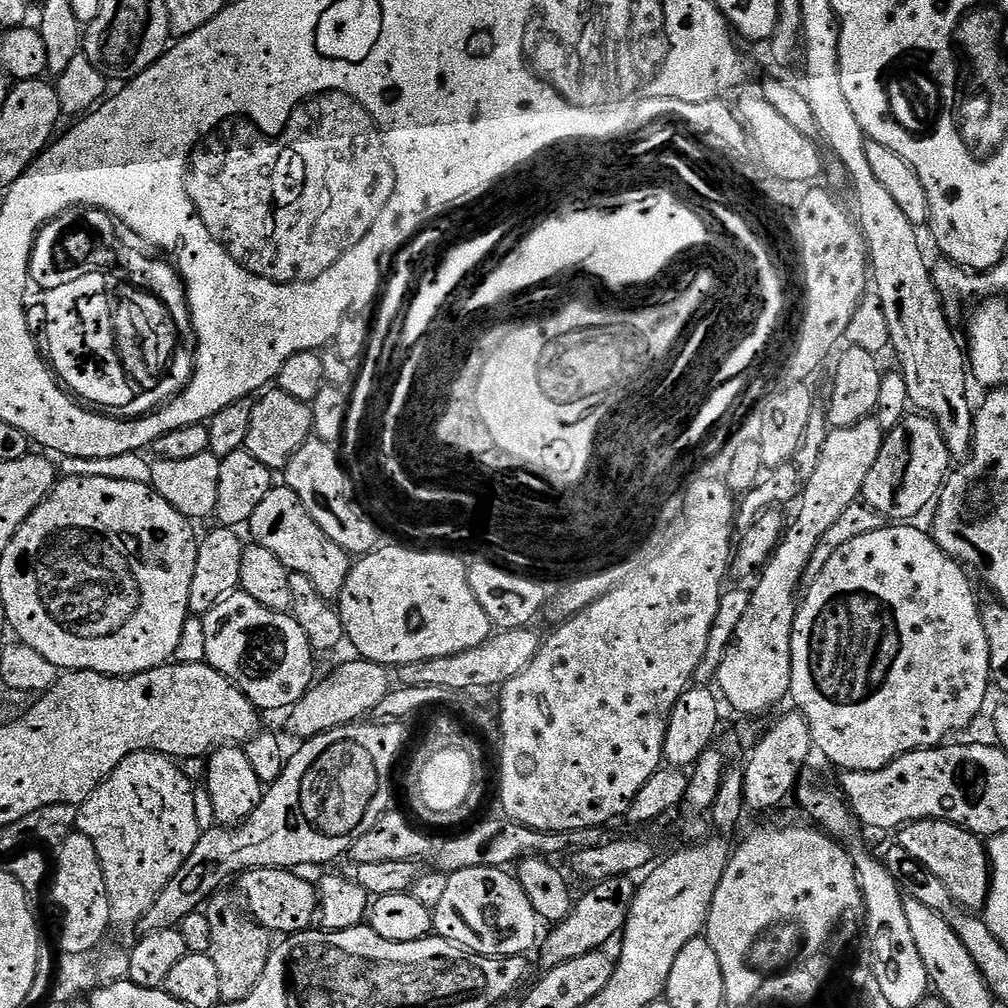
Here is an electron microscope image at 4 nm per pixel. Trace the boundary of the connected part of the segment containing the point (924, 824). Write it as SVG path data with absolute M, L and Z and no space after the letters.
M936 819L912 821L899 829L897 836L896 842L900 848L917 858L919 864L926 866L932 874L942 878L942 882L946 882L946 890L950 890L957 905L968 910L983 909L988 899L988 887L992 884L992 873L987 845L981 837L956 824Z

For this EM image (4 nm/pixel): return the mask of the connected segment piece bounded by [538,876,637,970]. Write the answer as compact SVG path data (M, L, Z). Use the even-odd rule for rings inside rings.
M619 876L592 884L584 897L577 899L572 906L572 912L560 924L551 929L548 937L541 939L538 944L541 969L557 968L559 964L570 962L574 958L582 958L582 954L601 951L612 939L624 931L628 920L629 906L636 896L637 885L631 877Z

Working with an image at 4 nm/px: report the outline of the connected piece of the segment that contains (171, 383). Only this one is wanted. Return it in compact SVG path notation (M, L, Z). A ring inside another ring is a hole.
M122 248L111 249L107 257L110 258L110 267L119 268L133 287L140 288L152 296L158 297L167 306L167 312L174 318L175 322L177 350L163 376L156 382L158 384L144 394L142 392L137 393L130 404L116 410L119 419L136 419L157 410L162 404L167 404L169 400L184 392L184 388L191 382L196 369L197 332L193 326L192 313L189 310L188 290L185 282L169 259L160 256L152 258L130 248L124 250Z

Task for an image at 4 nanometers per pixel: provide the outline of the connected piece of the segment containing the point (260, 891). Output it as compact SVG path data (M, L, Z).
M255 868L249 872L241 872L238 877L240 892L244 895L242 899L243 907L249 916L269 933L284 932L280 934L295 934L297 932L307 932L317 923L320 911L320 898L318 888L315 883L303 880L301 873L287 868Z

